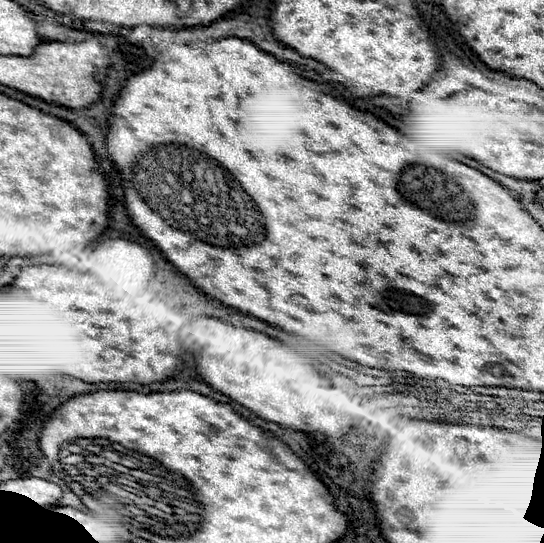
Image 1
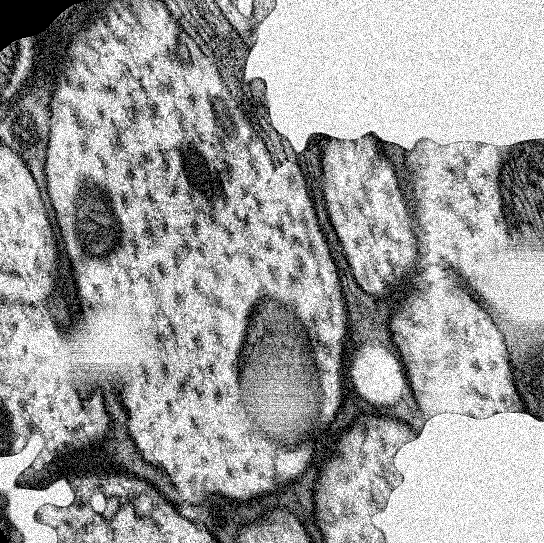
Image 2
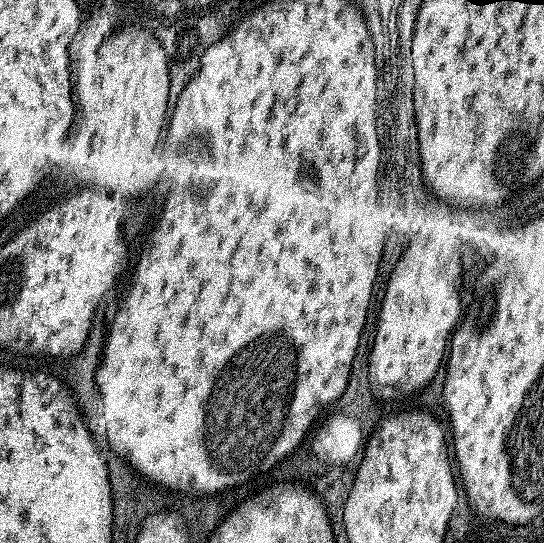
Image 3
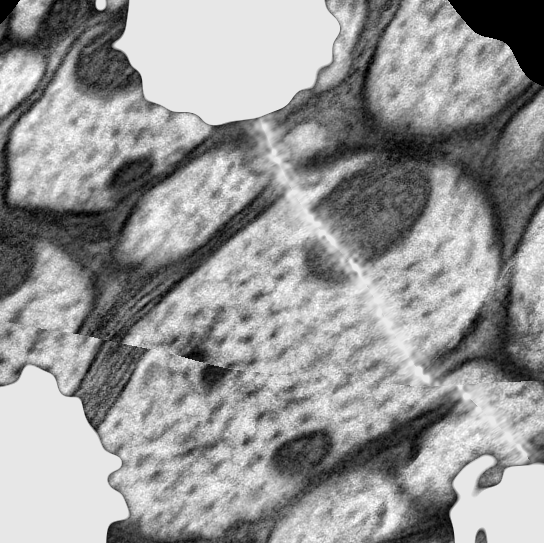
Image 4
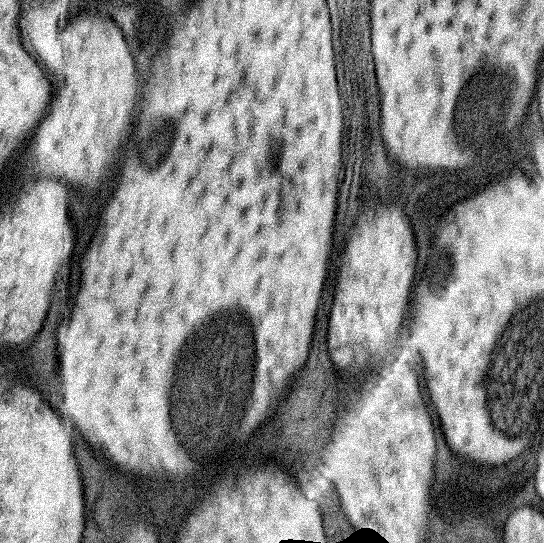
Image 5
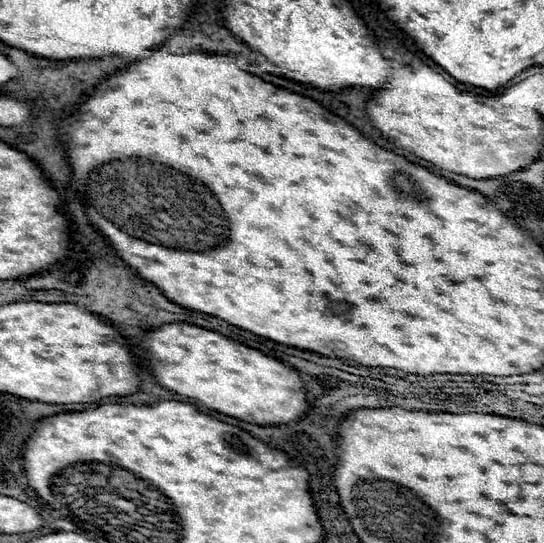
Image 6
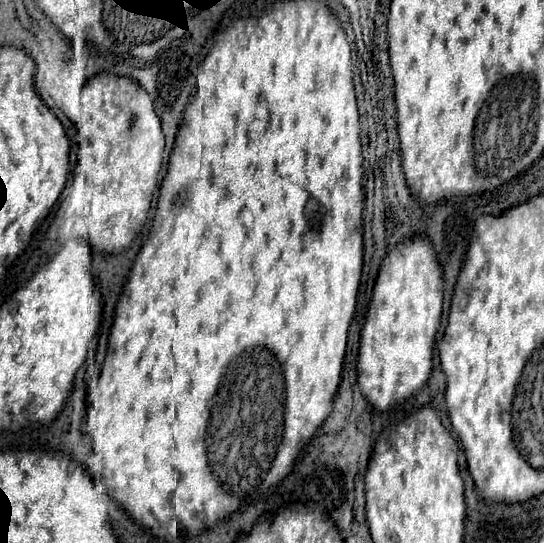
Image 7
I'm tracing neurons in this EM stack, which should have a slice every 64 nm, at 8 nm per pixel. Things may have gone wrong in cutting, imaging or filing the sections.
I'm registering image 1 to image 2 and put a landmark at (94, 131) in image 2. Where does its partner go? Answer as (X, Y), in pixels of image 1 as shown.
(495, 252)

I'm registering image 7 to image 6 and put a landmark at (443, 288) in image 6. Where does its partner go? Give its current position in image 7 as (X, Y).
(273, 119)

